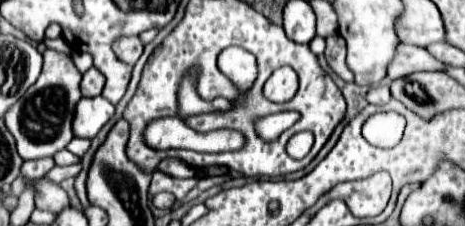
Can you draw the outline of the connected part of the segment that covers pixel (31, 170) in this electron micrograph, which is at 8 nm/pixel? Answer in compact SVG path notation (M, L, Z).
M51 157L47 159L33 159L33 161L25 161L21 165L21 175L29 177L29 179L41 179L47 175L47 171L55 165L55 161Z

